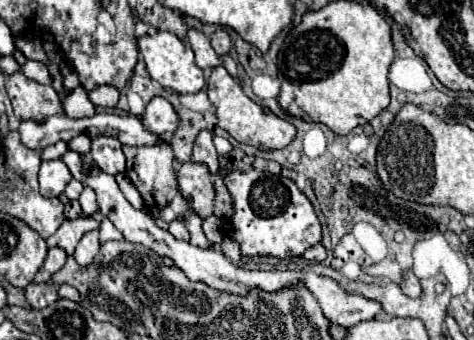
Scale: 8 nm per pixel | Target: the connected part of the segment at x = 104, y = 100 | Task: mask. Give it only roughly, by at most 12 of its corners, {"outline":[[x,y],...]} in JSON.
{"outline":[[106,84],[88,90],[94,106],[114,108],[120,92]]}

